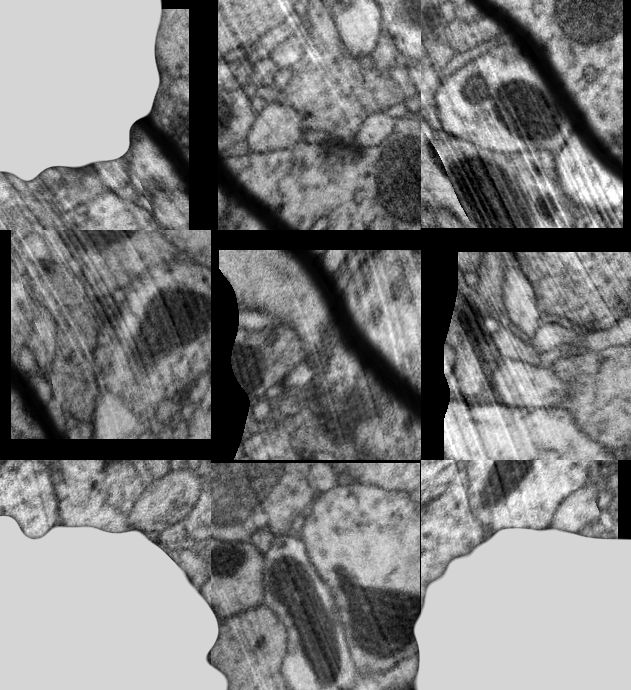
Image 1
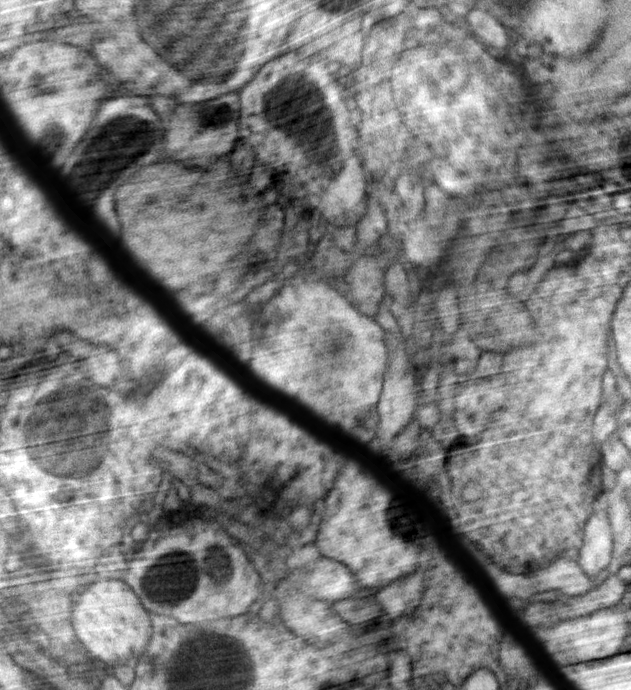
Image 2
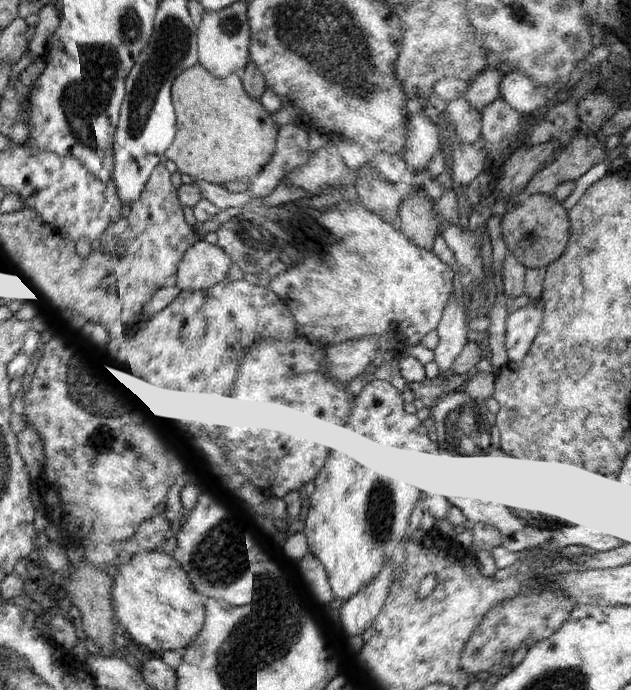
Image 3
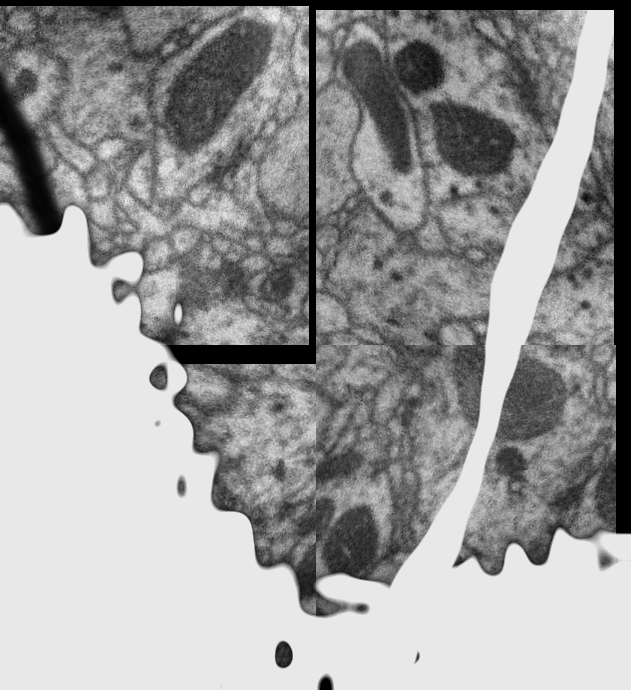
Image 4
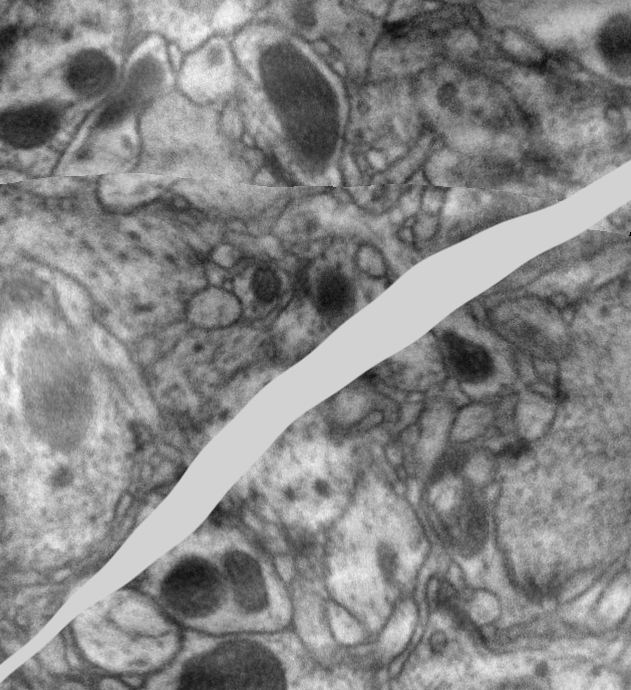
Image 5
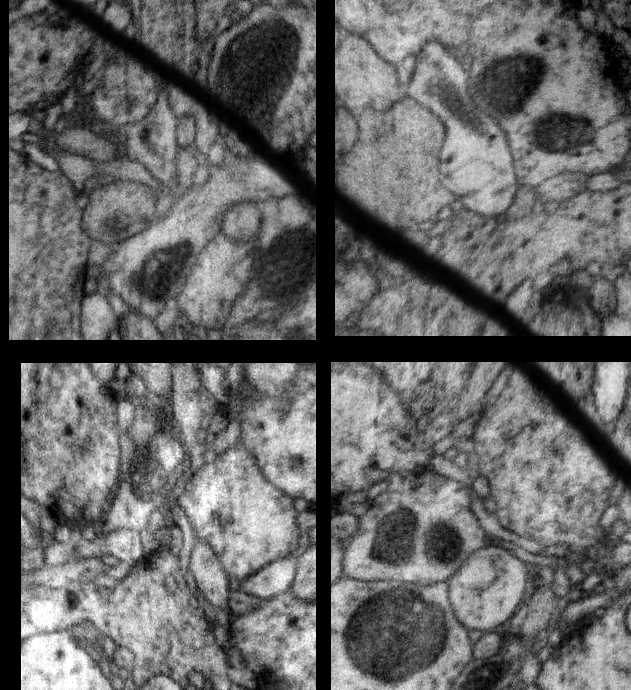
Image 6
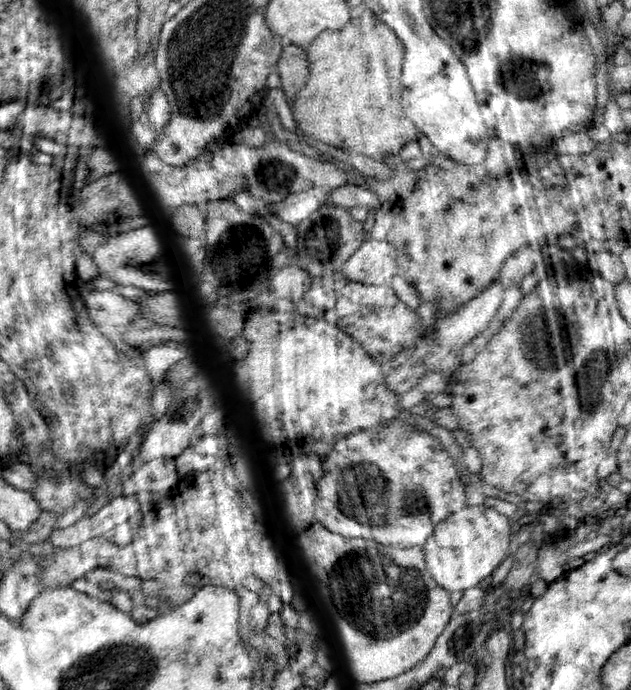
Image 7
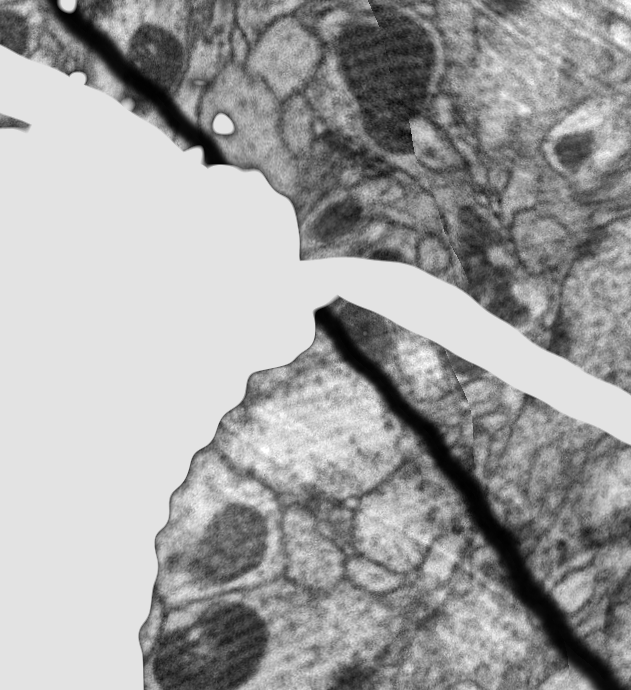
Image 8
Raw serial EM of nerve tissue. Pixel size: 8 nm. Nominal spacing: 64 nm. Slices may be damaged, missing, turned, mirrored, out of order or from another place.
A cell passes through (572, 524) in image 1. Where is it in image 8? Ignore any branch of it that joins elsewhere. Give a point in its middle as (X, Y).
(383, 580)

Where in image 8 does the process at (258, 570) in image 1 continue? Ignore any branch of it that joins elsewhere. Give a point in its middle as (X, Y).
(286, 55)

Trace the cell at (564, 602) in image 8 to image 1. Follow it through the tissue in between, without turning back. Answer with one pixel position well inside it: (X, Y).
(523, 315)

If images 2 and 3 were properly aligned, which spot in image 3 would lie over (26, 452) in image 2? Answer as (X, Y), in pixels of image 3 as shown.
(64, 387)

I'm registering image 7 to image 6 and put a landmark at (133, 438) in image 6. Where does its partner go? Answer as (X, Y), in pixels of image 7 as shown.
(173, 373)

